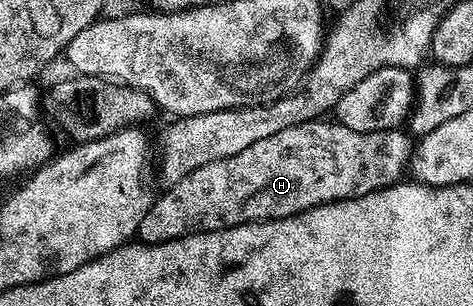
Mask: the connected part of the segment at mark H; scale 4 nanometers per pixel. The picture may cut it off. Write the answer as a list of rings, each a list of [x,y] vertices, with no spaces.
[[[330,119],[288,127],[268,139],[260,139],[260,143],[252,143],[252,147],[240,151],[240,155],[228,155],[228,159],[216,159],[216,163],[204,163],[204,167],[196,167],[196,171],[184,175],[184,179],[162,191],[166,193],[159,192],[144,219],[140,219],[137,240],[143,245],[159,245],[193,233],[220,231],[253,221],[291,217],[317,205],[327,205],[333,201],[351,201],[360,195],[387,189],[401,178],[398,177],[401,173],[407,172],[410,164],[412,141],[403,133],[399,128],[363,133],[348,131],[348,127]]]

